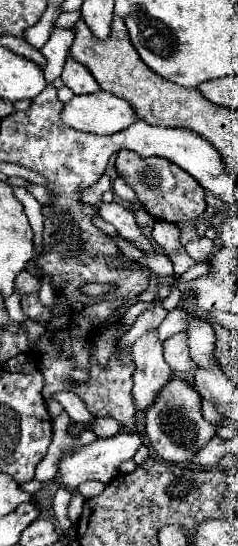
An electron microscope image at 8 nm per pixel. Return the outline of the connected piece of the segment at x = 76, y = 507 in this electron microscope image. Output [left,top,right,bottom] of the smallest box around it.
[67,489,81,523]

